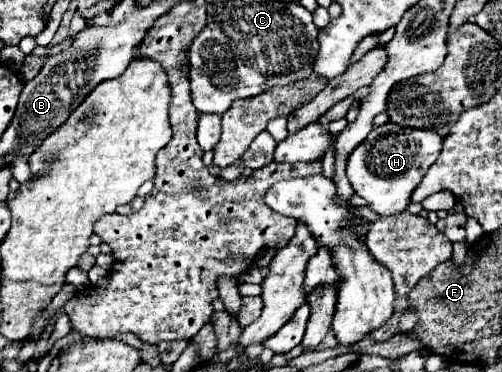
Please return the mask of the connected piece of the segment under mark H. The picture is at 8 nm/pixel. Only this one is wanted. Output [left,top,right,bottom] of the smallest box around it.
[348,122,444,216]

